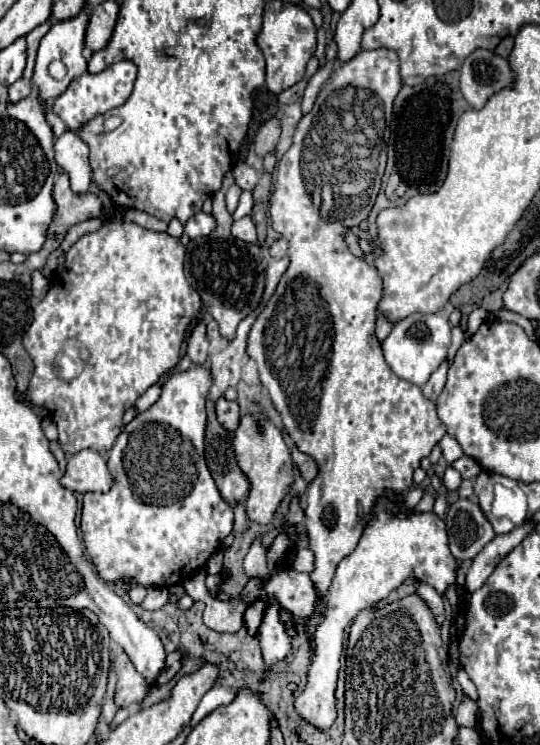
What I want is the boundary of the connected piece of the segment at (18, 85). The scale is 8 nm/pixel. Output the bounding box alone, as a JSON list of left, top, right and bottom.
[9,78,33,102]

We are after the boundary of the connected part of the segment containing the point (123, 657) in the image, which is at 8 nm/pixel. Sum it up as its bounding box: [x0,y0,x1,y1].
[113,652,145,708]

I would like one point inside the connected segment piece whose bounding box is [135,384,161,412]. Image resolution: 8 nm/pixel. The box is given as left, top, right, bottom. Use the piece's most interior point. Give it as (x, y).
(151, 396)

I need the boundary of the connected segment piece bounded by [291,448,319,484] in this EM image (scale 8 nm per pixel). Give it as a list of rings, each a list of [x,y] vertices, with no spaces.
[[[293,448],[293,450],[291,450],[291,456],[293,456],[293,462],[297,464],[297,468],[299,468],[299,472],[301,472],[303,480],[305,480],[307,484],[311,484],[311,482],[313,482],[313,478],[317,476],[317,472],[319,472],[317,462],[315,462],[309,454],[299,452],[297,448]]]

